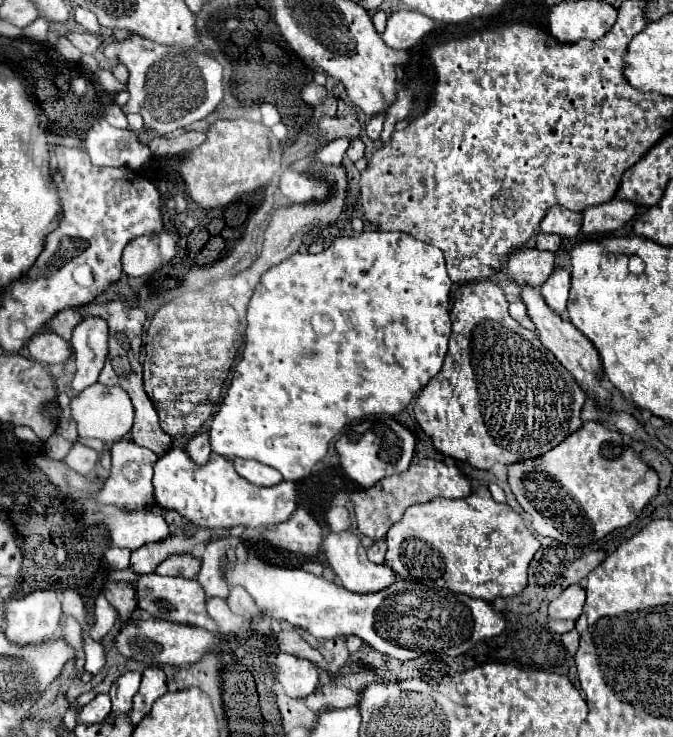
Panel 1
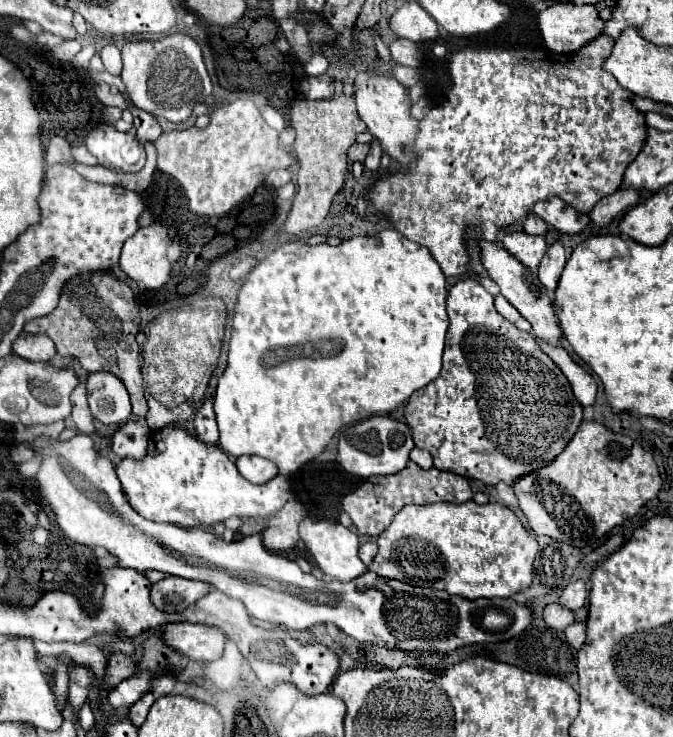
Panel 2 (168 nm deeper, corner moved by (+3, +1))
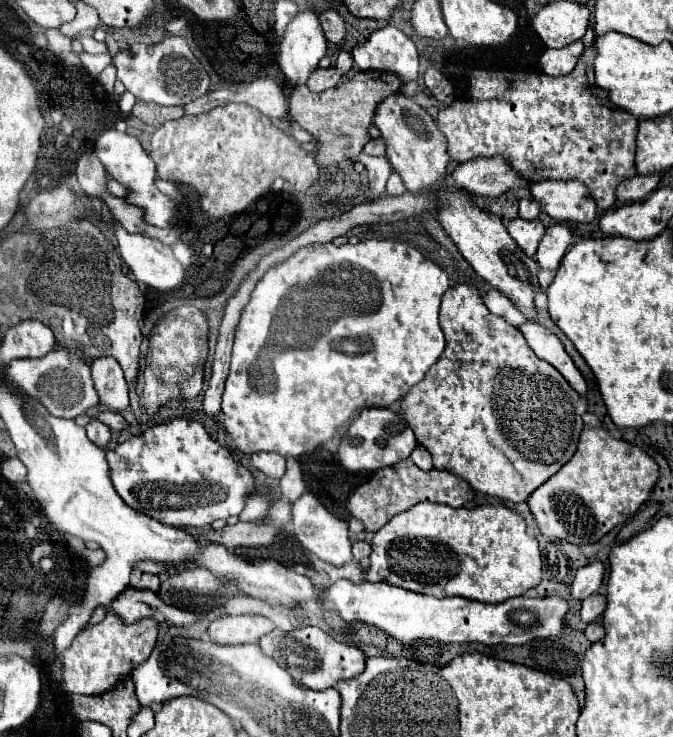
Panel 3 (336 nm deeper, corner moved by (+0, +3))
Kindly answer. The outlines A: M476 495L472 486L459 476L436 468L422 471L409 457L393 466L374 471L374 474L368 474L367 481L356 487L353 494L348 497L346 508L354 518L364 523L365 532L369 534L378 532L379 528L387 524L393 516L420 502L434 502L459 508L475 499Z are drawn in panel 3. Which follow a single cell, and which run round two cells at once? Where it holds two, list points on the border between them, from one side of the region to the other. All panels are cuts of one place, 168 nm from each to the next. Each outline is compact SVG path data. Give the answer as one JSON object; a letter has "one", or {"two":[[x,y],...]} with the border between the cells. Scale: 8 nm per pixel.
{"A":"one"}

